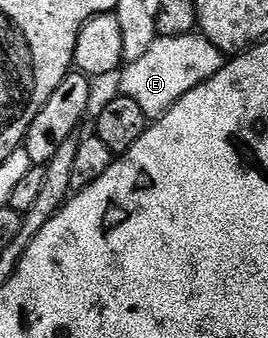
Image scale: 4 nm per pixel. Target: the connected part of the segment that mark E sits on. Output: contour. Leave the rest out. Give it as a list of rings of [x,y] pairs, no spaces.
[[[187,33],[185,37],[157,36],[156,42],[142,55],[142,59],[129,61],[123,66],[119,92],[134,99],[149,119],[164,116],[194,87],[206,83],[226,64],[225,54],[203,35]]]

